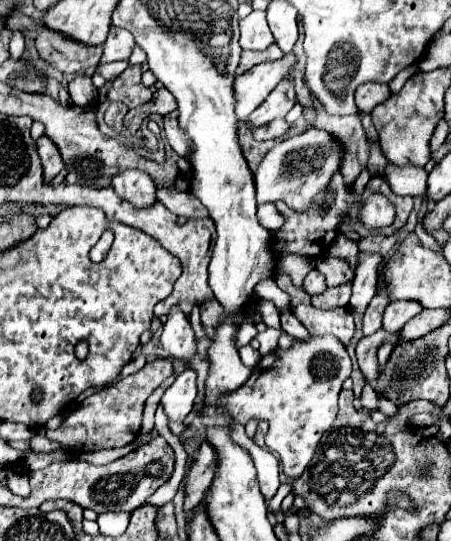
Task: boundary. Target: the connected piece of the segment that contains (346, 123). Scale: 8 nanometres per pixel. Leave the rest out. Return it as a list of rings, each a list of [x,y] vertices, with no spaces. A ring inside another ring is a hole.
[[[313,101],[313,105],[317,111],[315,127],[323,127],[325,131],[337,135],[337,139],[343,141],[343,145],[347,147],[341,165],[341,175],[345,177],[349,187],[353,187],[355,179],[359,177],[361,169],[367,167],[369,159],[369,141],[365,137],[361,121],[359,117],[327,117],[319,101]]]

